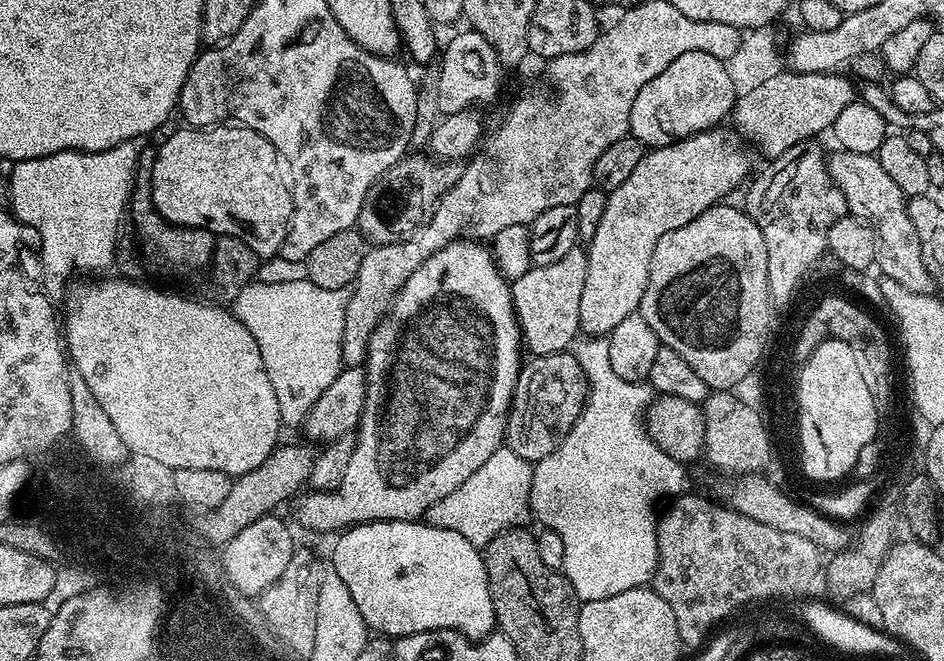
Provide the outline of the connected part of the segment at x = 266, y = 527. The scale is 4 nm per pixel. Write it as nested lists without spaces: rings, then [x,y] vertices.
[[[269,514],[250,522],[246,530],[234,534],[234,538],[230,538],[230,542],[223,545],[223,575],[232,583],[229,585],[244,596],[259,597],[261,592],[265,592],[282,575],[282,570],[286,570],[286,565],[290,562],[294,551],[292,536],[278,517],[279,515]]]

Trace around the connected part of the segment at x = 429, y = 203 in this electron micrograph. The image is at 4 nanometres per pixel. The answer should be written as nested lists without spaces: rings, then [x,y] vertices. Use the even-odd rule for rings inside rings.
[[[405,154],[376,179],[374,186],[370,186],[356,219],[356,227],[372,246],[408,240],[432,217],[440,197],[452,189],[462,173],[464,164],[459,160],[437,160],[428,154]]]

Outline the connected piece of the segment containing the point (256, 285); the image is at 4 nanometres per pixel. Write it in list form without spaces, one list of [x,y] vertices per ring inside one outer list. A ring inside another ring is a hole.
[[[257,278],[251,284],[247,284],[234,298],[234,304],[236,304],[234,315],[240,319],[242,326],[246,326],[246,330],[250,330],[250,334],[254,334],[254,342],[258,342],[258,350],[262,354],[264,369],[270,378],[270,386],[274,386],[274,398],[278,398],[280,422],[284,426],[288,426],[288,424],[296,424],[296,426],[303,425],[309,410],[314,406],[314,402],[318,402],[318,398],[322,398],[322,390],[326,390],[326,386],[330,386],[340,376],[342,371],[342,326],[346,322],[348,292],[345,290],[322,290],[322,286],[314,286],[306,278],[299,279],[263,280],[263,278]]]

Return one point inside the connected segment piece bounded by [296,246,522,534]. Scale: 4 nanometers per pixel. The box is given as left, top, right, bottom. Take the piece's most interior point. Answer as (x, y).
(441, 368)

